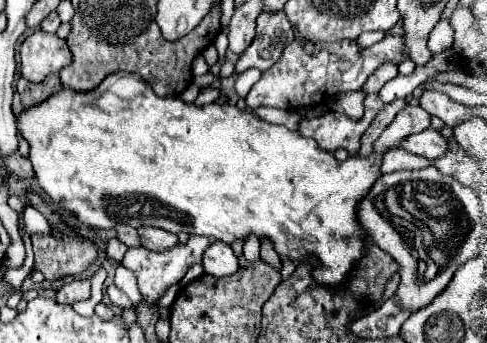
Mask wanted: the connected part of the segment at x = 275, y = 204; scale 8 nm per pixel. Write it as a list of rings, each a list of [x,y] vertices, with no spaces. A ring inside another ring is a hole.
[[[103,80],[101,86],[97,86],[95,90],[89,92],[75,92],[67,86],[63,86],[61,92],[49,96],[47,100],[43,100],[37,106],[27,108],[25,112],[21,112],[21,116],[17,118],[17,130],[19,134],[29,142],[31,152],[29,152],[29,160],[33,164],[35,170],[35,178],[39,182],[39,186],[49,194],[49,198],[59,204],[63,210],[71,212],[81,224],[87,224],[95,230],[111,230],[117,228],[119,224],[129,224],[133,228],[141,228],[141,226],[157,226],[157,228],[165,228],[169,232],[187,232],[187,234],[201,234],[201,236],[209,236],[213,240],[221,240],[231,244],[235,238],[245,240],[247,234],[257,234],[259,238],[269,238],[275,244],[275,250],[279,256],[287,256],[295,262],[303,260],[307,254],[315,254],[321,260],[321,266],[315,270],[315,278],[321,284],[339,284],[339,280],[343,280],[343,276],[347,276],[347,272],[351,272],[351,264],[355,260],[359,260],[359,256],[363,256],[363,244],[359,244],[359,236],[365,236],[367,232],[361,228],[361,224],[355,218],[355,208],[357,202],[361,200],[361,196],[365,196],[371,188],[371,184],[375,184],[381,166],[381,156],[383,152],[387,152],[389,148],[397,148],[399,142],[415,132],[423,132],[425,128],[429,128],[431,124],[431,116],[427,110],[419,108],[419,106],[411,106],[407,104],[405,110],[401,110],[395,120],[387,126],[387,130],[379,136],[379,140],[373,146],[373,154],[369,158],[361,158],[361,156],[351,156],[347,158],[343,164],[339,164],[335,160],[333,154],[319,150],[317,142],[313,138],[305,138],[299,132],[287,130],[285,126],[279,124],[269,124],[265,120],[261,120],[259,116],[255,116],[249,110],[239,110],[233,104],[205,104],[205,106],[197,106],[197,104],[187,104],[183,102],[179,96],[169,96],[169,98],[161,98],[157,96],[149,86],[143,94],[139,94],[133,100],[123,100],[119,96],[115,96],[113,92],[109,92],[109,82]]]

